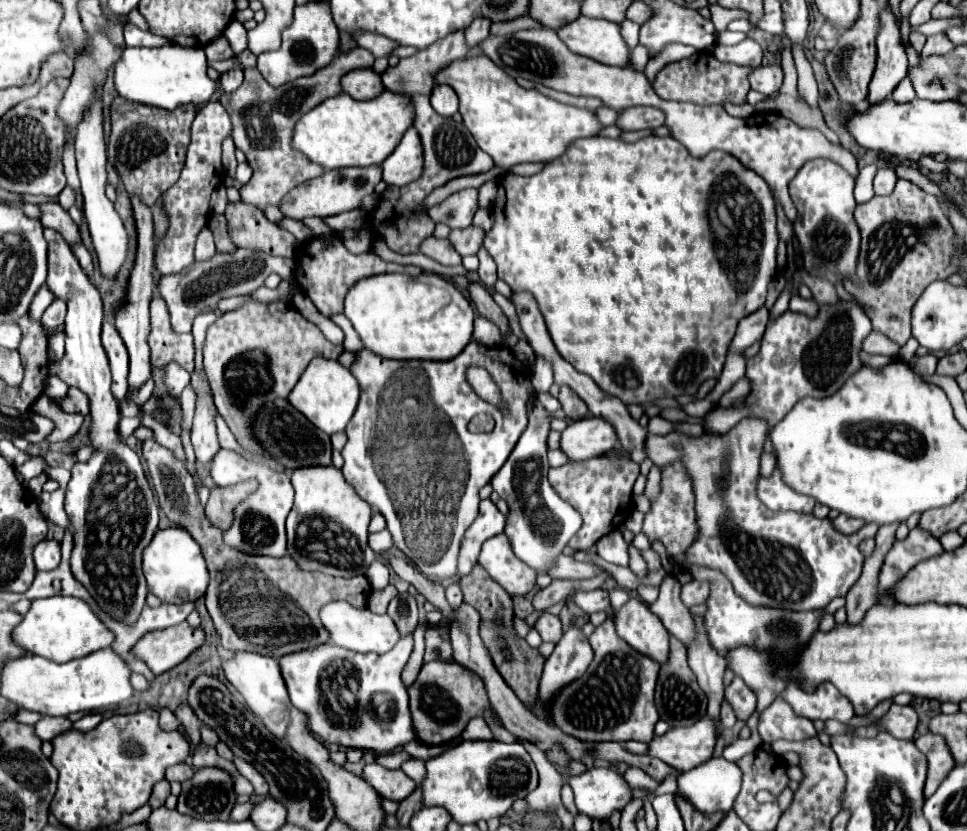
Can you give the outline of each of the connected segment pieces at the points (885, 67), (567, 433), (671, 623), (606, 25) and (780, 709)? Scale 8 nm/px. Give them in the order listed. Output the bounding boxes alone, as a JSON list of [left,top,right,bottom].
[[868,6,908,104],[560,416,618,460],[650,576,698,646],[558,16,630,66],[758,698,816,742]]

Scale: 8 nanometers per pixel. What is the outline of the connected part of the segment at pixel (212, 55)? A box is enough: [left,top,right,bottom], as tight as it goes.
[204,36,234,62]

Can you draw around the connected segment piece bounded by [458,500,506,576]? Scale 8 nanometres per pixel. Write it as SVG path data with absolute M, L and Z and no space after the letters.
M492 500L480 502L480 512L478 512L476 520L472 522L472 526L466 530L466 536L462 540L460 572L458 572L460 576L466 576L468 572L472 572L474 564L478 562L482 542L500 534L504 530L504 522L506 522L506 518L500 514L500 510L496 508L496 504Z

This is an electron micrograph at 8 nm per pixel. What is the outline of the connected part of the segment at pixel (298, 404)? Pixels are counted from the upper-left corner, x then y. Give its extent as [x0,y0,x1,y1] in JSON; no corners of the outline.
[288,358,360,434]

